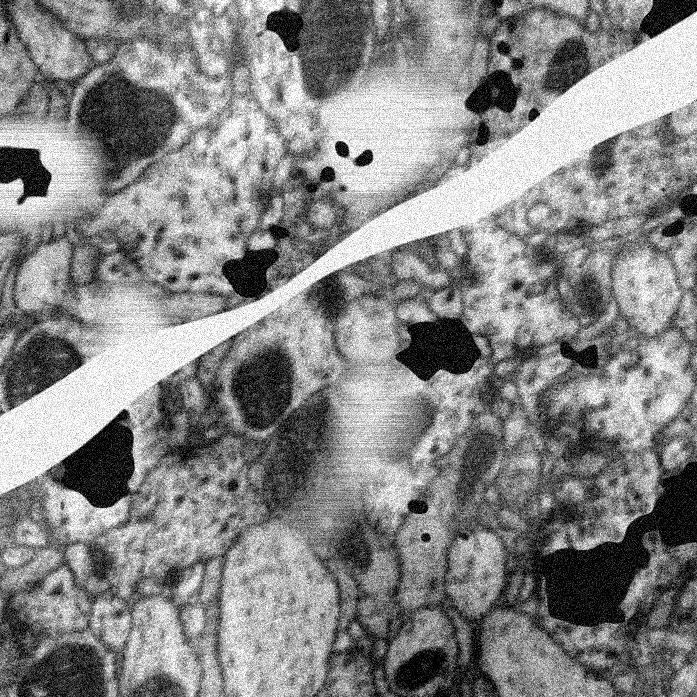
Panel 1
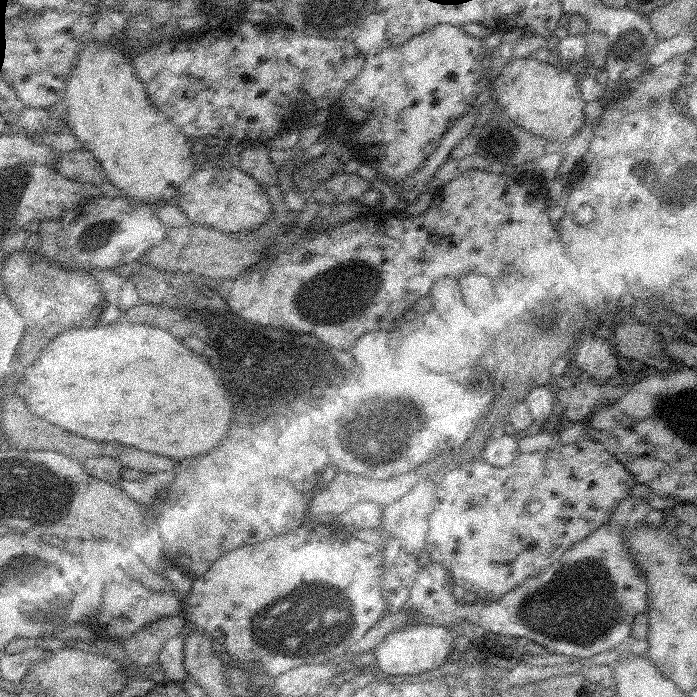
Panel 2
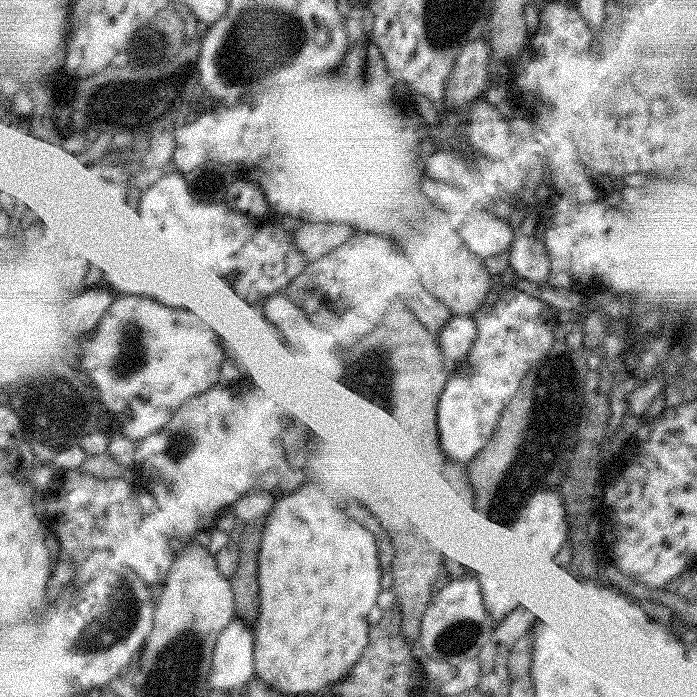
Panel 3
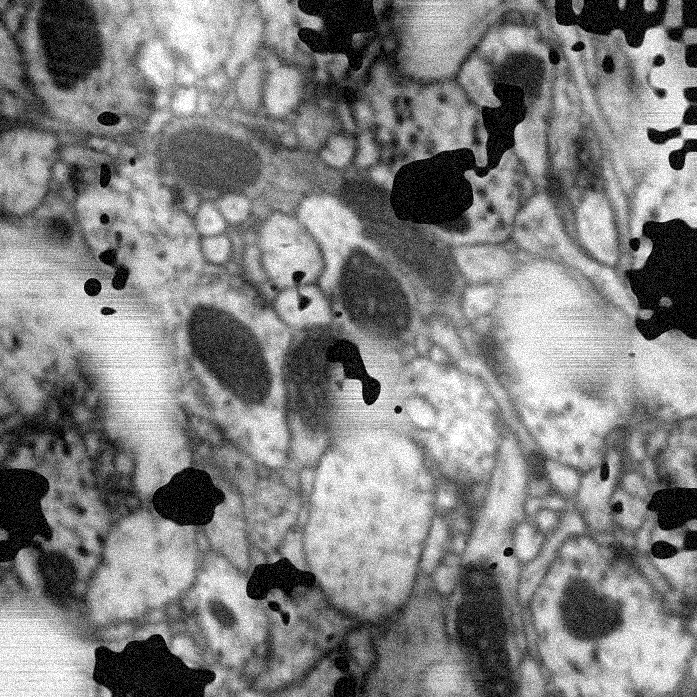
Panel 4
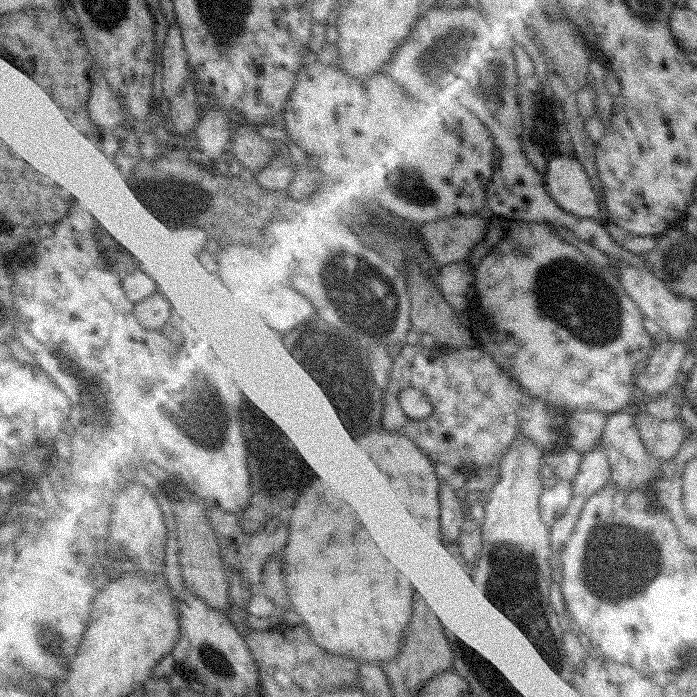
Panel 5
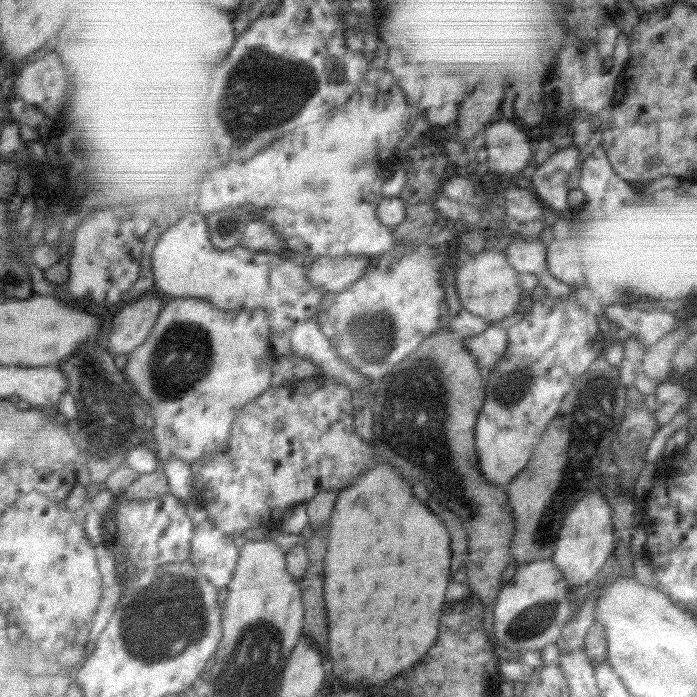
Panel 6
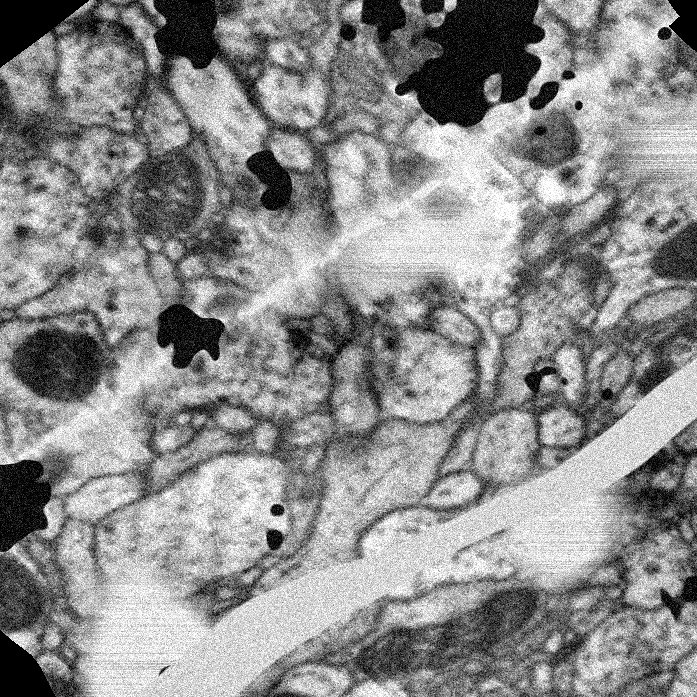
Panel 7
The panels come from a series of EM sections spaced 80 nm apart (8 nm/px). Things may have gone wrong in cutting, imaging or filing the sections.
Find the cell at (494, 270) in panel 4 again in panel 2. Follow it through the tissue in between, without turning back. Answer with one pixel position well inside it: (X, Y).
(406, 520)

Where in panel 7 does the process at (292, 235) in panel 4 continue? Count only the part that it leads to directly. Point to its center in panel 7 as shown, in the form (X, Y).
(506, 449)

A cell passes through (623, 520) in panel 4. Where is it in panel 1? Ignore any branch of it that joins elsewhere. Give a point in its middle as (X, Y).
(45, 561)

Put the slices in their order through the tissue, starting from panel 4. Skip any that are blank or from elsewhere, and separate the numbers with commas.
4, 5, 2, 1, 6, 3, 7

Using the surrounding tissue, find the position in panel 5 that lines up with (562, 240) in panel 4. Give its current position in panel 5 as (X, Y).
(541, 198)

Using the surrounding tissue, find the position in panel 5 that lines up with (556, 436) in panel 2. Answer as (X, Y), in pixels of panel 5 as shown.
(294, 153)

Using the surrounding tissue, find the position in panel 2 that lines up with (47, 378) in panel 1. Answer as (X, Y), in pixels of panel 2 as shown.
(306, 615)

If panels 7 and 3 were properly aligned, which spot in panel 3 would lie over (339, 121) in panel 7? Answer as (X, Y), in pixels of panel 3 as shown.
(135, 200)

